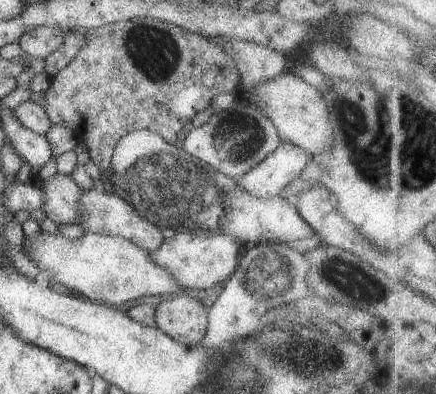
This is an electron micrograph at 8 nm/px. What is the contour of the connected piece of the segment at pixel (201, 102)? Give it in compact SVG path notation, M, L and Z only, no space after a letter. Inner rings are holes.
M134 18L123 22L106 24L94 30L85 30L83 47L78 50L74 59L66 67L63 67L50 79L49 88L44 93L44 109L48 114L48 119L51 119L54 126L64 126L75 131L79 141L87 145L90 159L98 165L101 171L100 175L102 175L110 171L113 151L118 141L125 135L136 130L150 130L160 134L169 144L172 144L178 139L178 131L184 129L186 123L190 122L198 112L203 111L215 95L226 92L238 93L240 81L241 75L233 57L229 53L226 53L219 45L211 42L208 37L162 20Z

